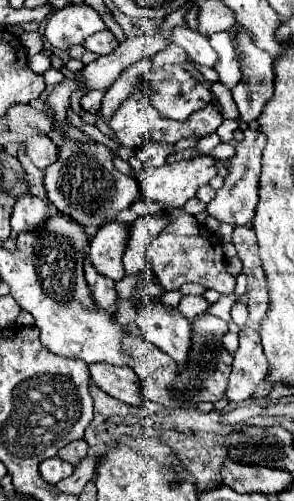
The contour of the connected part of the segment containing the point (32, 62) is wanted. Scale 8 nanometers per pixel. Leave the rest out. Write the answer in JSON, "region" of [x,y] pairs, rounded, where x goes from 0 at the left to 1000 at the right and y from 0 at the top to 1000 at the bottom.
{"region":[[[146,106],[102,112],[95,116],[95,124],[99,134],[126,148],[146,148],[153,142],[173,136],[170,118],[146,110]]]}

